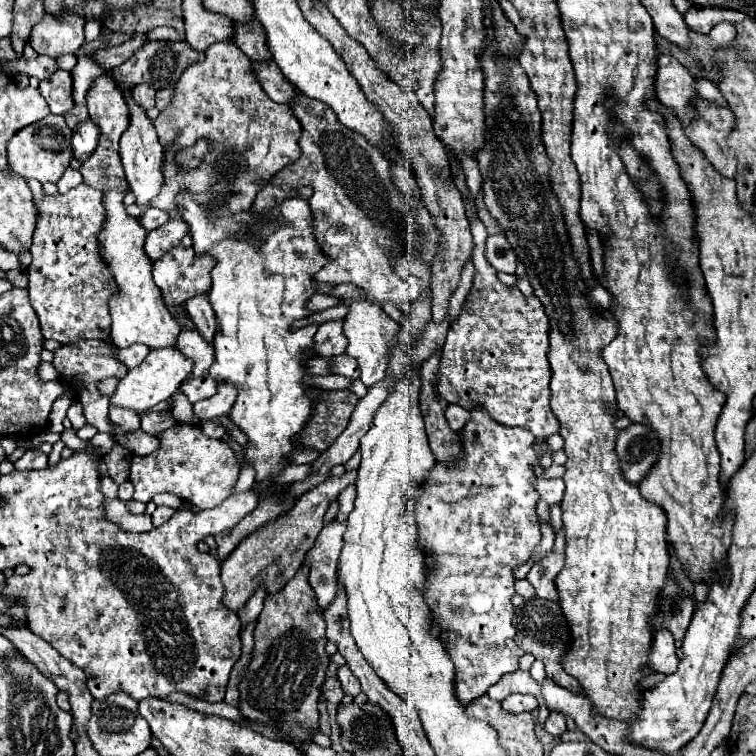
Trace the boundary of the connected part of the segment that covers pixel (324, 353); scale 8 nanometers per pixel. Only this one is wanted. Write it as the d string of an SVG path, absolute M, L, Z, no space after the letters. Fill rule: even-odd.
M330 321L318 327L314 335L314 351L320 357L334 357L346 351L346 337L342 333L342 321Z

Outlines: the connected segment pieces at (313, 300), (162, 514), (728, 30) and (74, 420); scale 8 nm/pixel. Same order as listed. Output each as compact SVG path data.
M316 293L316 295L312 295L312 297L306 301L306 309L312 311L312 313L314 313L314 311L324 311L324 309L334 307L338 301L340 301L340 299L336 299L336 297L328 297L328 295Z
M156 507L156 511L152 513L152 525L154 527L164 525L172 515L174 515L174 509L170 509L170 507Z
M718 23L718 25L710 31L708 37L710 37L716 45L726 47L726 45L730 45L732 39L736 37L736 29L734 29L732 23Z
M72 401L70 409L68 409L68 419L70 419L70 423L72 423L72 429L76 429L76 431L86 425L86 419L84 419L84 415L82 415L82 405L80 405L80 401Z

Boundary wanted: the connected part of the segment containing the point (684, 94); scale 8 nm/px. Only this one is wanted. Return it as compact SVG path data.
M658 55L658 75L654 77L654 91L662 105L672 107L678 113L682 125L688 125L694 111L688 107L690 99L696 95L694 79L688 69L680 65L672 55Z

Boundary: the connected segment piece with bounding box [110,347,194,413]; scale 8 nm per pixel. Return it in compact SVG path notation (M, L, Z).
M176 347L152 349L148 353L148 357L136 369L130 369L126 373L126 377L120 379L116 393L110 397L110 403L116 407L134 409L136 413L144 413L144 411L152 409L156 403L170 399L180 389L184 379L190 377L192 367L194 367L192 361L188 357L184 357L182 353L178 353Z

